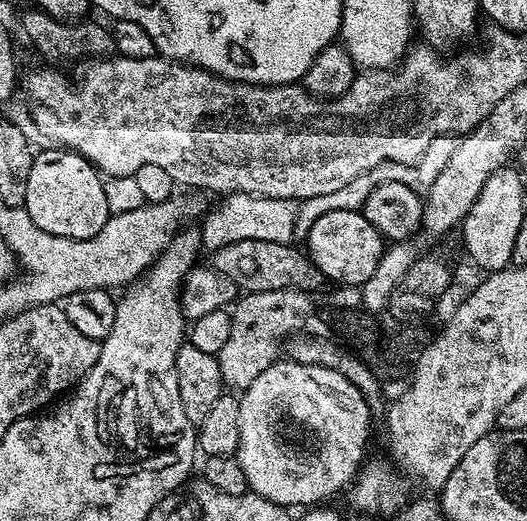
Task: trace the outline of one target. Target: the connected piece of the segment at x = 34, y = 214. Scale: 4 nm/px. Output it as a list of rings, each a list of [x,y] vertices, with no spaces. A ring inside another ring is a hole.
[[[54,149],[42,151],[29,164],[27,195],[24,206],[28,217],[53,235],[69,239],[91,239],[104,229],[111,217],[108,197],[104,197],[104,179],[94,164],[77,151]],[[34,161],[34,163],[33,163]]]

